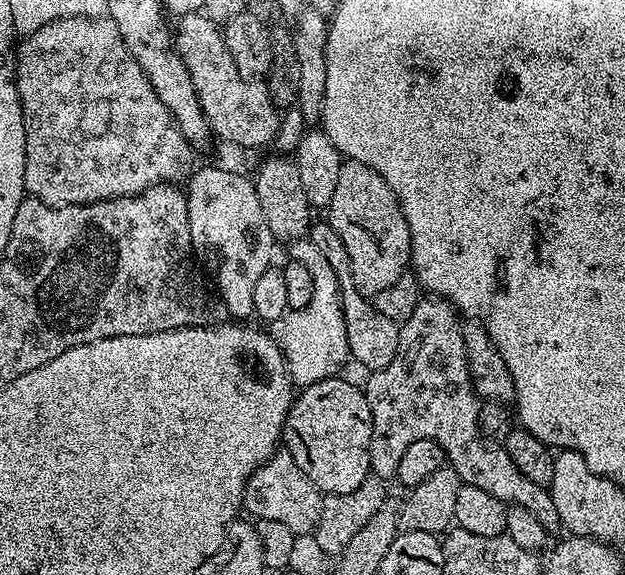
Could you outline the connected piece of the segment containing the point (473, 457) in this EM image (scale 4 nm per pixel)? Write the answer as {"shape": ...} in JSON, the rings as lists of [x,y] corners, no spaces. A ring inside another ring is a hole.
{"shape":[[[426,296],[409,318],[400,322],[395,359],[391,359],[387,367],[368,374],[369,382],[364,382],[363,388],[373,420],[369,448],[372,476],[392,478],[399,459],[403,459],[403,451],[407,451],[415,439],[431,439],[439,443],[448,464],[464,484],[495,495],[506,507],[518,505],[531,511],[545,529],[556,530],[561,520],[549,490],[539,487],[539,483],[531,483],[531,479],[511,463],[511,455],[507,455],[505,448],[494,447],[482,438],[477,426],[482,402],[473,389],[461,326],[457,311],[448,301]]]}

